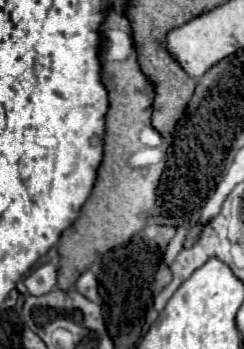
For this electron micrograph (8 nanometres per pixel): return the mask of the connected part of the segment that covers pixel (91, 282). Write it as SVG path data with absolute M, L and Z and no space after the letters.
M83 272L81 278L77 280L75 288L79 290L79 294L83 294L85 298L91 298L93 302L99 298L99 294L97 294L97 278L93 276L93 272Z

